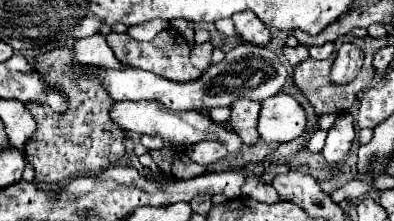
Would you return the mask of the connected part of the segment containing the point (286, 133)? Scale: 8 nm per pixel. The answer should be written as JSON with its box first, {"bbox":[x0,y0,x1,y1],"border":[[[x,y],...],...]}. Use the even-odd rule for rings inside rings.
{"bbox":[258,92,306,142],"border":[[[280,92],[262,102],[258,116],[258,134],[264,142],[290,142],[306,128],[302,106],[288,94]]]}

